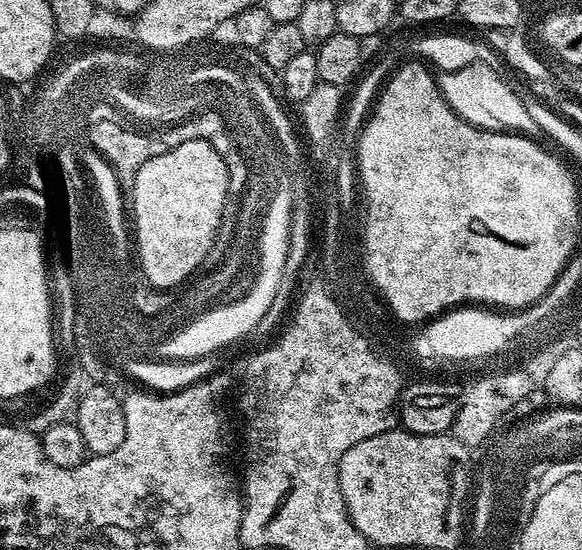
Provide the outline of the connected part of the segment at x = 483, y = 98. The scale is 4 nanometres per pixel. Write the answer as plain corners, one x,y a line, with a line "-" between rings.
472,61
467,66
461,66
458,70
446,70
436,75
437,87
441,89
441,95
447,100
447,104
464,122
482,130
496,130
498,132
512,132
527,138
536,139
539,131
530,113
525,107
525,98
517,95
499,75
493,71
494,67
488,62

